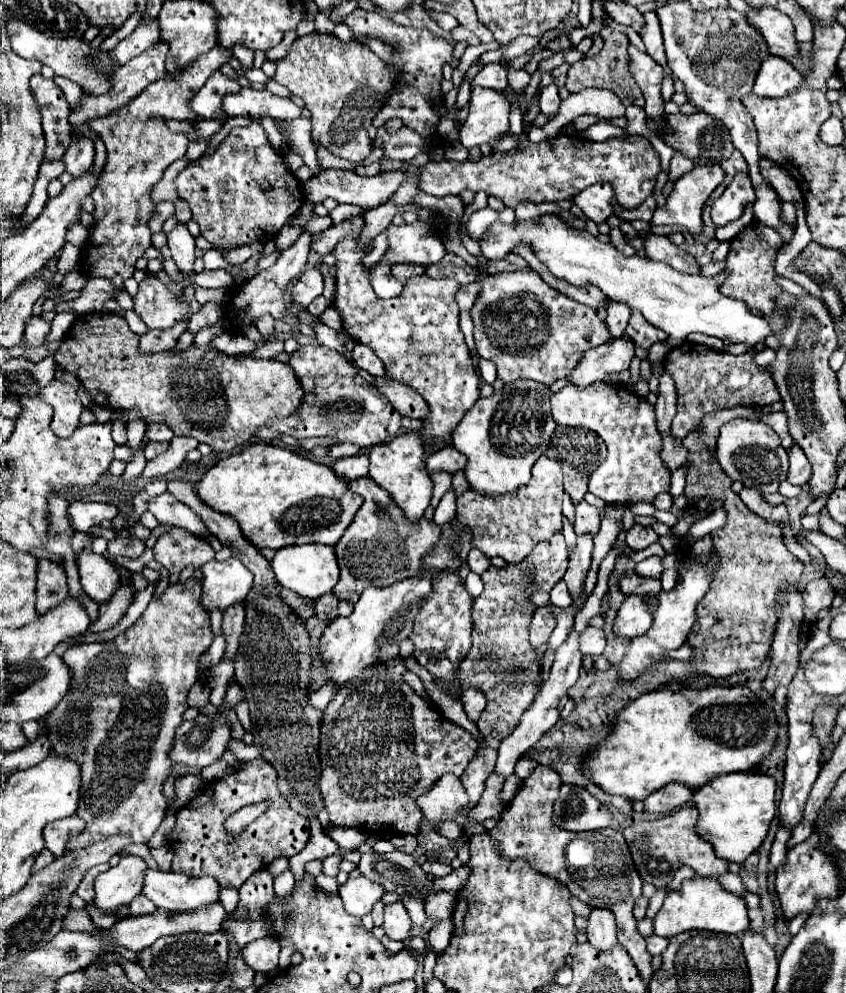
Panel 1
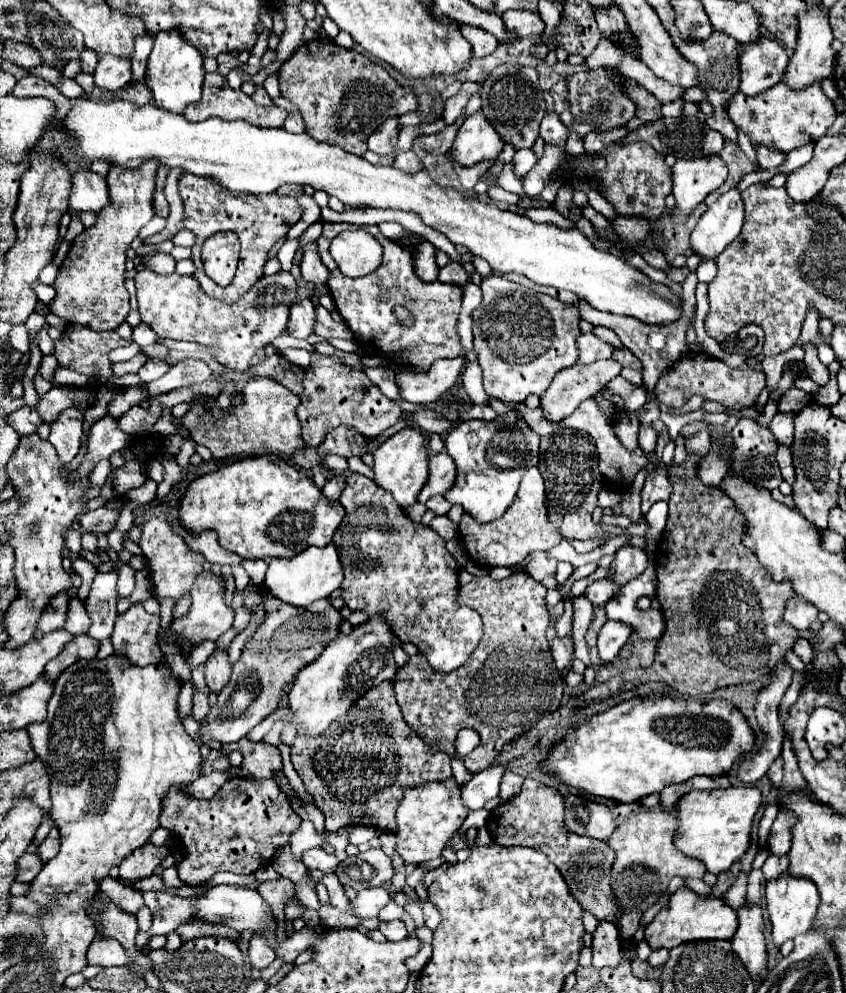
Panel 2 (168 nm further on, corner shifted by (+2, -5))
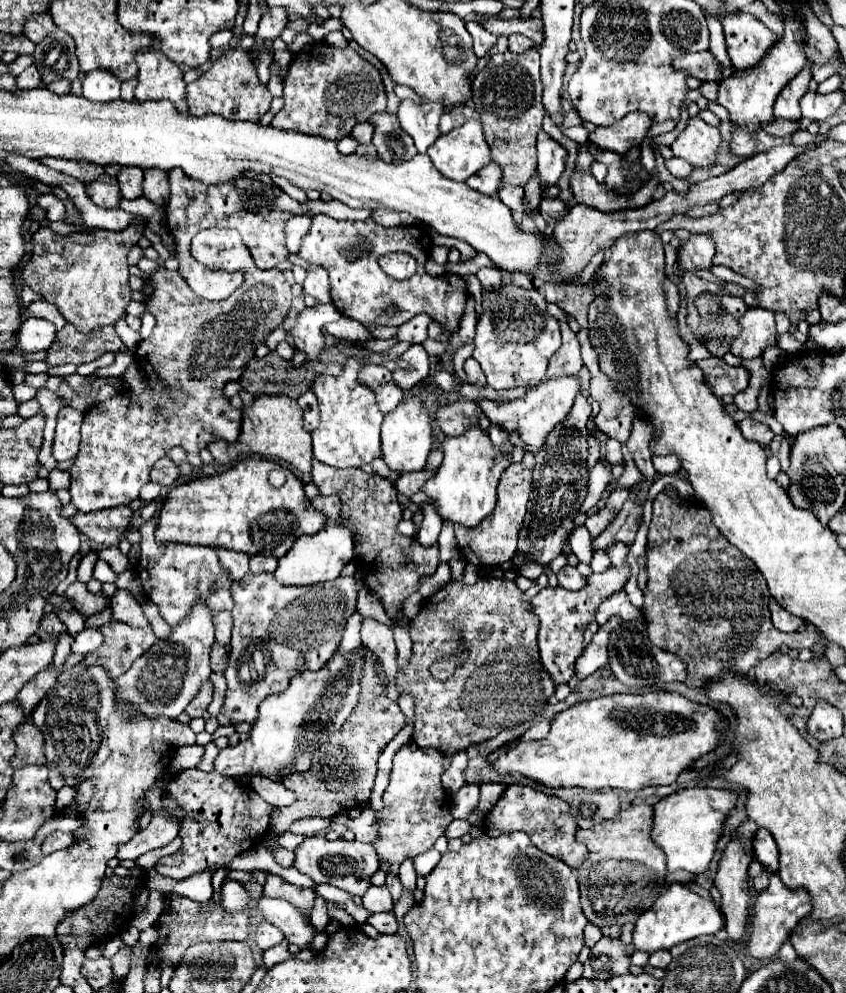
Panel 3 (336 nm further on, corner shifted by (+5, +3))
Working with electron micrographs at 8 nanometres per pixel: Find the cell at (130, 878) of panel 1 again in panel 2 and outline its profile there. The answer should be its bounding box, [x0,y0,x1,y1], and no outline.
[119,843,169,887]

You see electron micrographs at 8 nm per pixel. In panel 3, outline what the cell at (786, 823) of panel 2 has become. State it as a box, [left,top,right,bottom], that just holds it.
[754,829,778,873]

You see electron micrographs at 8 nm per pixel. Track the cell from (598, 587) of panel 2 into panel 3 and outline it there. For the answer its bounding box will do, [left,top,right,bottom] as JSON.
[556,565,586,591]

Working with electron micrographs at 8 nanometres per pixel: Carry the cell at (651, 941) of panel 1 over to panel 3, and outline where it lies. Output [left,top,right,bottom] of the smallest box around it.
[650,951,672,969]

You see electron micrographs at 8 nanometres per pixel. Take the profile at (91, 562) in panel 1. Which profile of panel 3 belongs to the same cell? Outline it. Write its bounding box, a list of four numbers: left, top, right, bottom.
[72,629,102,655]

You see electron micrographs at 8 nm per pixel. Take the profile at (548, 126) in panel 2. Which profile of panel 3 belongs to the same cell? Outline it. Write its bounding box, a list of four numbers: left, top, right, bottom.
[538,131,568,191]

